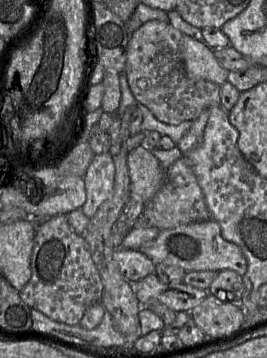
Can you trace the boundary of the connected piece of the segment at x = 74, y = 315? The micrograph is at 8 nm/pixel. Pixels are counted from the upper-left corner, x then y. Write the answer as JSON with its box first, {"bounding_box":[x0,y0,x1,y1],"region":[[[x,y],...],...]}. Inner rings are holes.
{"bounding_box":[20,215,103,325],"region":[[[66,215],[52,216],[38,223],[30,267],[31,278],[20,291],[20,297],[31,309],[55,321],[78,325],[87,309],[101,300],[103,284],[88,244],[71,229]]]}

